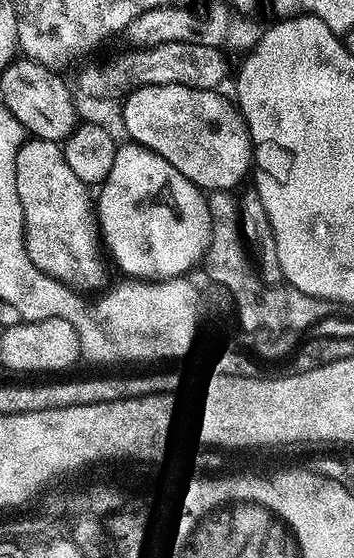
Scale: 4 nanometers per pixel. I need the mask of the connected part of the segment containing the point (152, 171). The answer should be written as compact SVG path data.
M125 145L118 146L112 172L101 183L102 195L96 198L96 217L108 254L118 261L122 274L131 279L157 280L185 275L185 270L206 253L207 199L199 196L196 187L176 172L168 160L147 146Z

